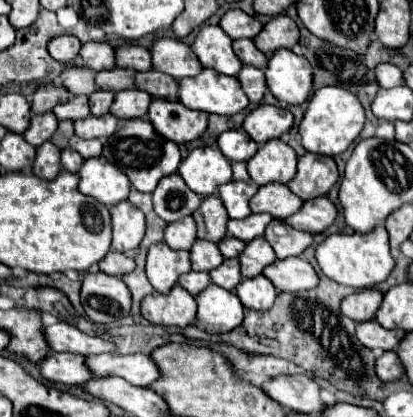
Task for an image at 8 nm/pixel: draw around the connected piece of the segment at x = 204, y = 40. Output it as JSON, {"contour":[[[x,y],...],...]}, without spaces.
{"contour":[[[204,25],[192,45],[192,51],[198,55],[204,67],[216,69],[224,75],[238,75],[240,73],[240,59],[232,49],[232,39],[224,35],[220,25]]]}

